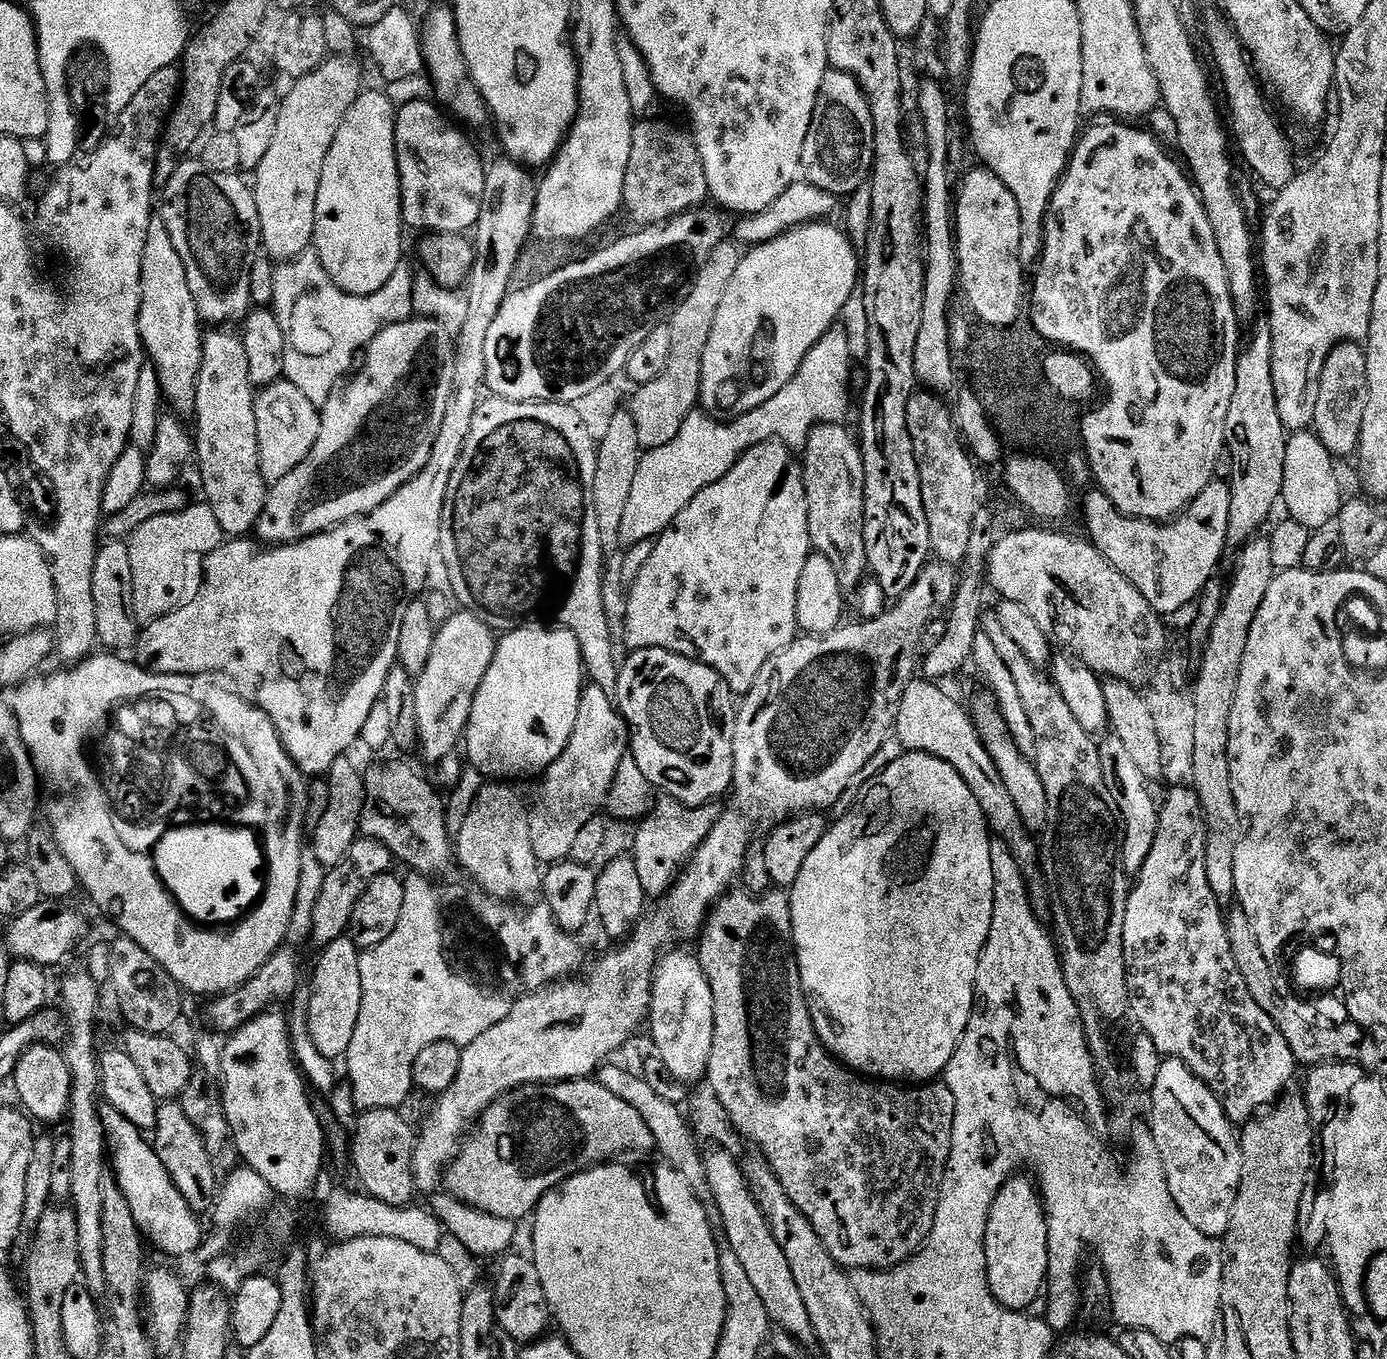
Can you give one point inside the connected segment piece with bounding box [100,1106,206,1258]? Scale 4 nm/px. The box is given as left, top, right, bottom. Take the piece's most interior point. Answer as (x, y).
(161, 1213)

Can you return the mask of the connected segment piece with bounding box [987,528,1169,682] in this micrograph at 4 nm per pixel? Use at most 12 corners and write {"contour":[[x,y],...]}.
{"contour":[[1024,528],[988,558],[1101,678],[1169,651],[1160,613],[1087,539]]}

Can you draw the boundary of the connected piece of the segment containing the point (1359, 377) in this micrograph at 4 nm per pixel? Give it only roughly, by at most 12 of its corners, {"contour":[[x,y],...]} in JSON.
{"contour":[[1366,351],[1326,358],[1312,428],[1333,458],[1360,445]]}

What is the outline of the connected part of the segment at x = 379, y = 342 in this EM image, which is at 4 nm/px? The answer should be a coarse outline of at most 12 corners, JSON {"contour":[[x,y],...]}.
{"contour":[[391,324],[320,408],[255,535],[368,515],[424,469],[453,333]]}

